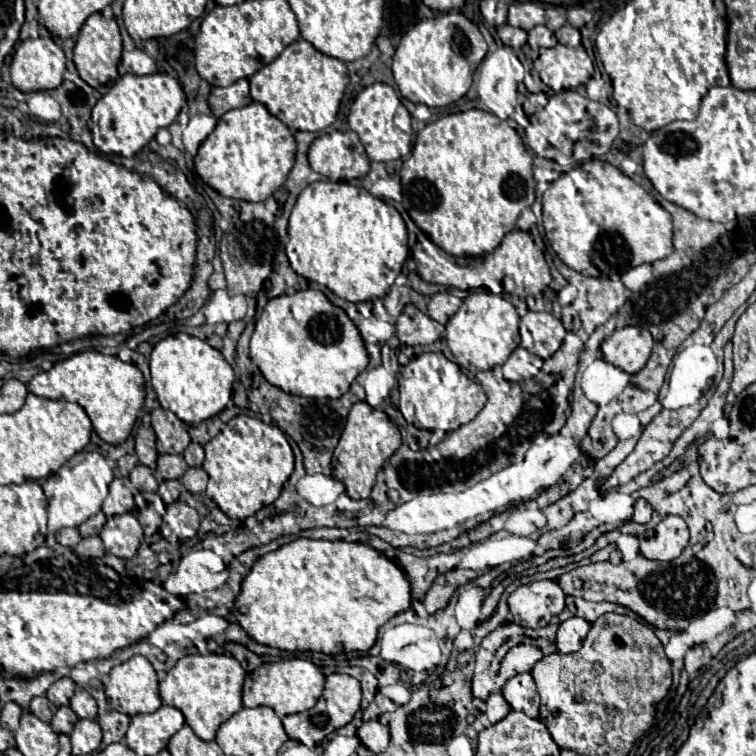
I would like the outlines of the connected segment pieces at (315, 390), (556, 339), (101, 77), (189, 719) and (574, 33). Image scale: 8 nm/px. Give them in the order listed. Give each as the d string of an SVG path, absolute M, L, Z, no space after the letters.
M315 289L279 295L265 305L251 337L251 359L271 385L291 395L315 399L341 397L369 363L365 343L353 321Z
M529 311L519 325L520 345L541 359L549 359L565 339L563 323L547 311Z
M93 13L81 27L73 49L73 61L79 71L79 77L91 87L99 89L101 85L107 85L107 81L111 83L119 77L117 75L119 59L121 59L121 33L115 19L105 19L101 13Z
M187 655L175 663L173 669L167 671L167 677L159 683L159 695L165 705L177 707L185 723L201 735L201 739L215 739L215 731L223 721L235 715L241 703L245 671L237 659L229 655Z
M563 25L561 29L555 31L555 37L559 39L559 43L563 45L569 45L569 47L581 45L581 34L580 31L571 25Z

